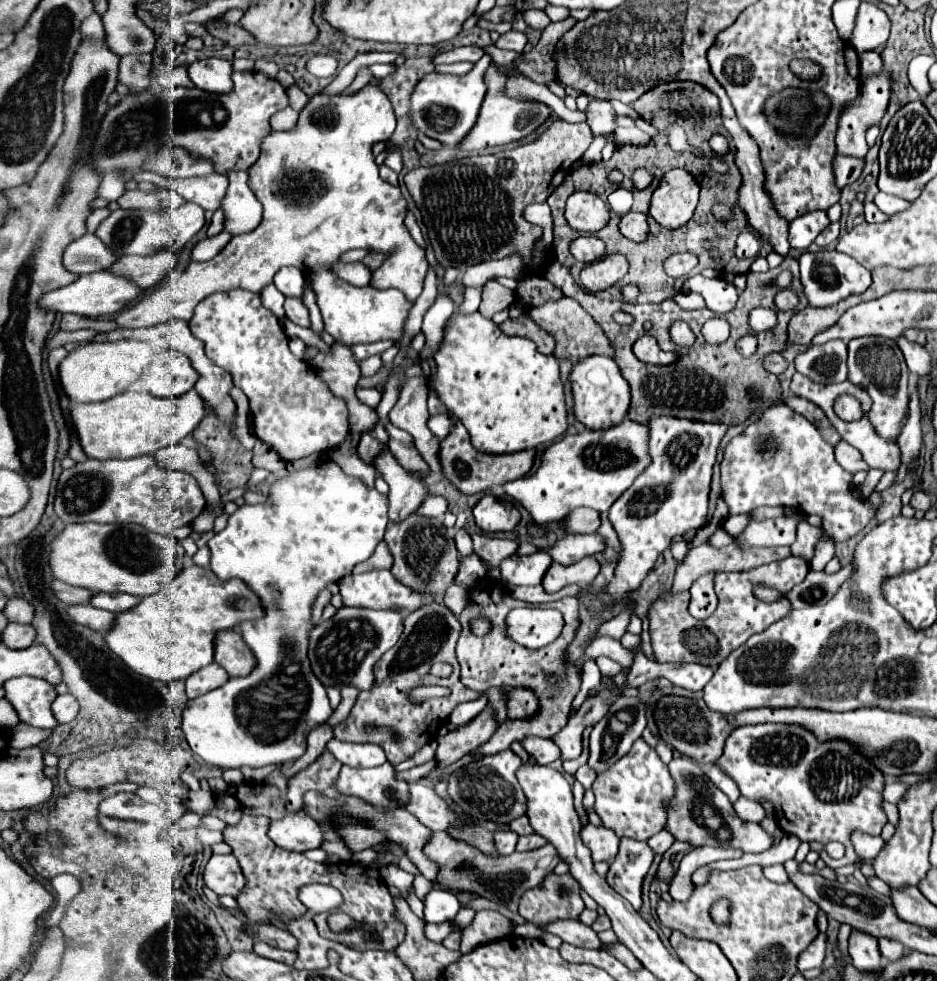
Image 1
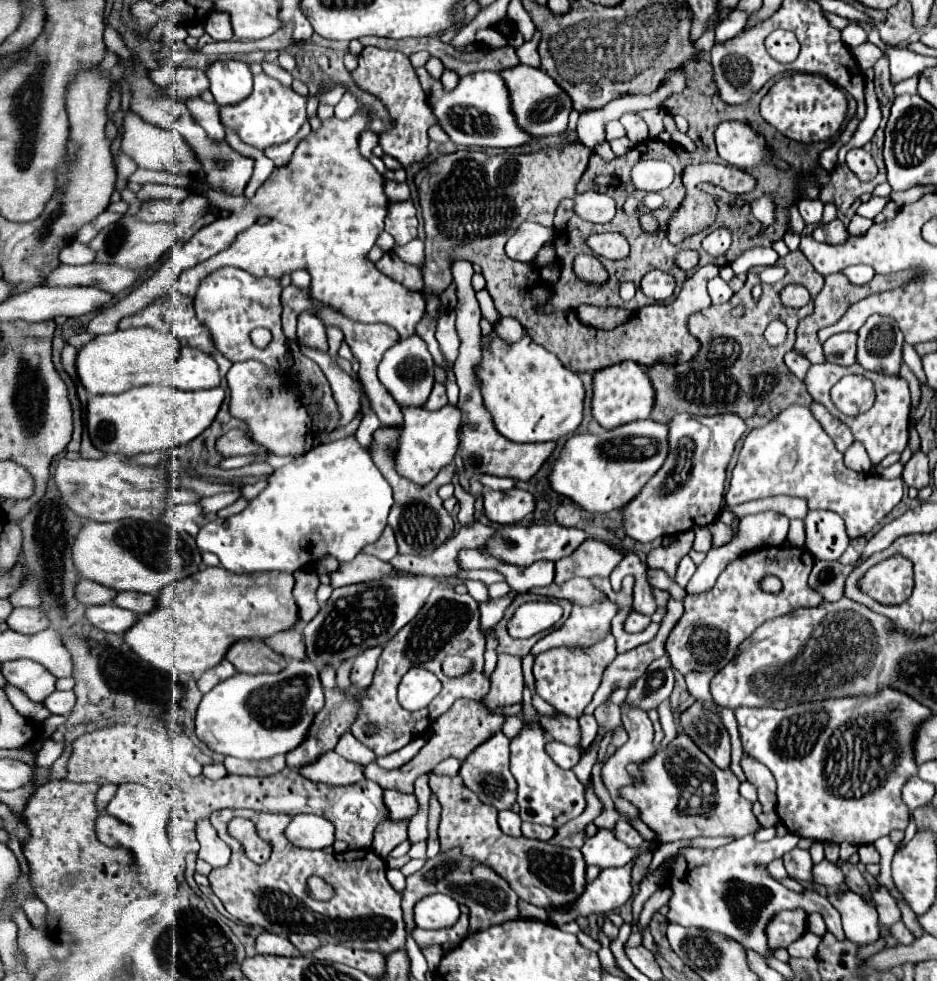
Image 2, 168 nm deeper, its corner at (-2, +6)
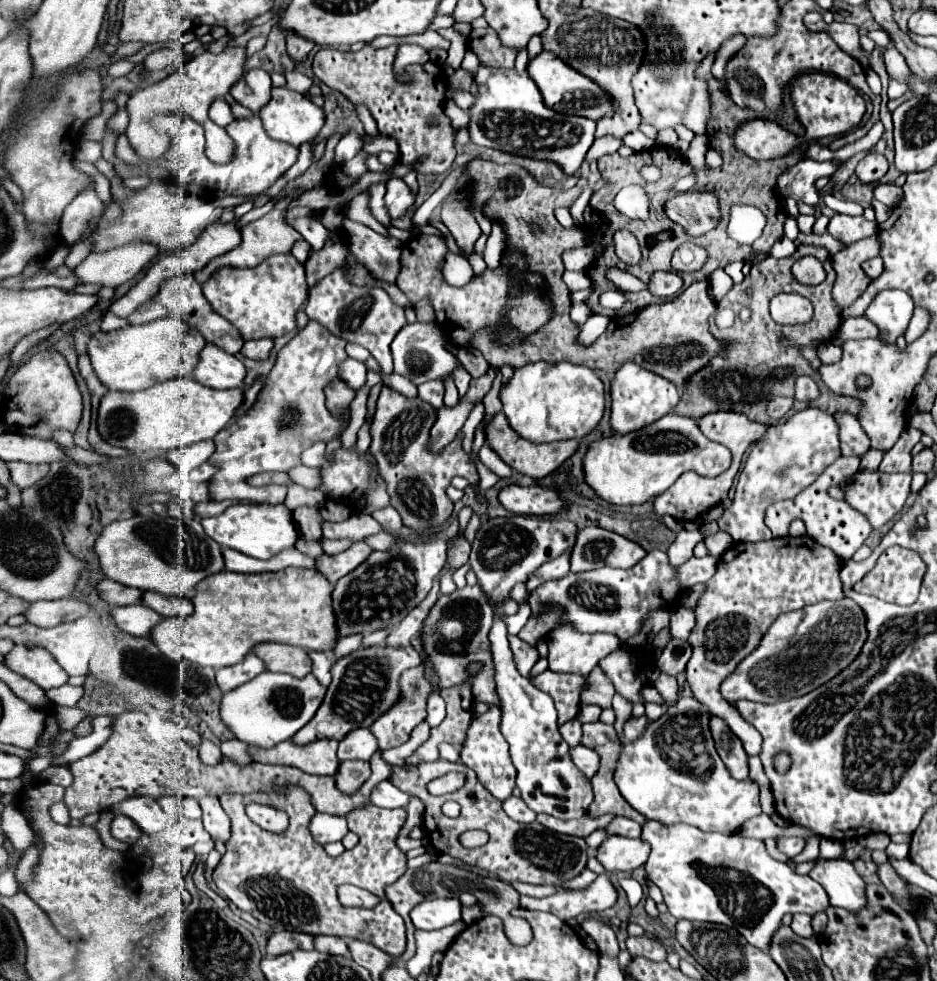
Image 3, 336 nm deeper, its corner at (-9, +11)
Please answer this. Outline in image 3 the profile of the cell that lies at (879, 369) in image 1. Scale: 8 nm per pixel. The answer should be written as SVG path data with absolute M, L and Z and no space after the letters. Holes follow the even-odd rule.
M882 290L874 296L874 300L870 302L870 306L866 308L866 318L872 320L878 330L880 330L880 338L886 340L886 342L896 342L896 338L900 334L906 332L908 328L908 322L912 318L912 312L914 312L914 300L910 298L910 294L906 294L904 290Z

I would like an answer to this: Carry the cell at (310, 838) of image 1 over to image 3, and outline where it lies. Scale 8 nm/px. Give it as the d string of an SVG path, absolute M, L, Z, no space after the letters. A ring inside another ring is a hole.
M316 814L310 822L310 832L316 842L326 844L326 842L338 842L348 834L346 818L334 818L330 814Z

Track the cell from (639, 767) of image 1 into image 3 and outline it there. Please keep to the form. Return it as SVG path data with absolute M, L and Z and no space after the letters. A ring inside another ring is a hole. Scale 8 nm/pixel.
M622 646L616 648L606 658L602 658L598 662L598 666L612 680L618 694L628 698L630 702L642 702L642 696L640 696L642 680L640 680L636 668L632 666L630 652L626 648L622 648Z

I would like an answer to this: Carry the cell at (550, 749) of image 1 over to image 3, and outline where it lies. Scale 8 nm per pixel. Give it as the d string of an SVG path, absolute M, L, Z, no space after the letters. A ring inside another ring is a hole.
M576 746L576 748L570 750L570 754L572 754L572 758L574 758L574 764L576 764L588 778L592 778L592 776L598 772L598 768L600 768L600 756L598 756L594 750L590 750L590 748L586 748L586 746Z

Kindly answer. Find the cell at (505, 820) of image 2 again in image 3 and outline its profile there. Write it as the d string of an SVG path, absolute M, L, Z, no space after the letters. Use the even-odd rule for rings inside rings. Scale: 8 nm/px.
M510 796L510 798L506 798L506 800L502 802L502 808L504 808L504 812L506 812L512 820L516 820L516 822L534 822L534 820L536 820L536 812L530 810L522 798Z

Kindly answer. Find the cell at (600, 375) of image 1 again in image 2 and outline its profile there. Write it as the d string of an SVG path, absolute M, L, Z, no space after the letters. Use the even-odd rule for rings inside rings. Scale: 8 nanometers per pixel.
M621 361L593 373L591 415L603 429L615 429L637 419L647 419L653 407L653 395L655 393L645 371L635 361Z

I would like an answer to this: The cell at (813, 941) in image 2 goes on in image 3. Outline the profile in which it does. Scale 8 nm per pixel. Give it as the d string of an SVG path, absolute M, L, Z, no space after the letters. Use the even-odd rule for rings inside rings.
M794 914L790 928L792 928L798 936L810 938L810 936L812 936L812 926L810 926L810 922L812 922L812 916L808 916L808 914Z

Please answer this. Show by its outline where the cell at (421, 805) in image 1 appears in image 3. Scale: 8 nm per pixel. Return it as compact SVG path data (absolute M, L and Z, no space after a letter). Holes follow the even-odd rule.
M388 780L380 782L370 794L370 802L380 808L402 808L408 804L408 800L410 798L396 786L392 786Z

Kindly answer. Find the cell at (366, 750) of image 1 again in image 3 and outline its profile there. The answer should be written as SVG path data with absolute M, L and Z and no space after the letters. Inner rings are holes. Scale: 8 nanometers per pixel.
M368 728L350 732L338 746L340 760L370 760L370 756L378 750L378 740Z

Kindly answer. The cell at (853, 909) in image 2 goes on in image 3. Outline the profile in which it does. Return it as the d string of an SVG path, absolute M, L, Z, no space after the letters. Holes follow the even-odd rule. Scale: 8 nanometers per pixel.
M818 858L816 866L810 870L810 878L820 882L832 906L860 910L866 902L866 884L858 876L854 864L846 858Z

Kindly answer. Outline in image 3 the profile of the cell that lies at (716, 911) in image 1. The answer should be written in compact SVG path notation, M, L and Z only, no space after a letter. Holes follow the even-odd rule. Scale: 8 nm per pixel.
M646 820L642 826L642 836L644 842L652 846L650 858L646 862L646 876L662 890L664 904L668 906L668 912L674 918L684 918L684 920L700 920L700 922L714 922L714 924L724 924L730 928L736 928L750 944L758 946L760 950L768 950L770 946L770 934L778 930L782 916L784 914L818 914L824 912L828 904L826 892L818 882L814 882L810 876L798 876L794 870L784 864L774 860L762 840L746 838L740 834L718 834L718 832L702 832L690 824L670 824L662 826L656 820ZM746 864L760 864L760 876L752 876L750 870L746 870Z

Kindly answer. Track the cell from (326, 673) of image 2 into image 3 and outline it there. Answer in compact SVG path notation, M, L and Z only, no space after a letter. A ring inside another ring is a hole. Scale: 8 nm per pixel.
M353 634L340 639L334 649L335 656L340 658L350 654L350 652L354 652L354 650L361 646L362 638L360 634Z

